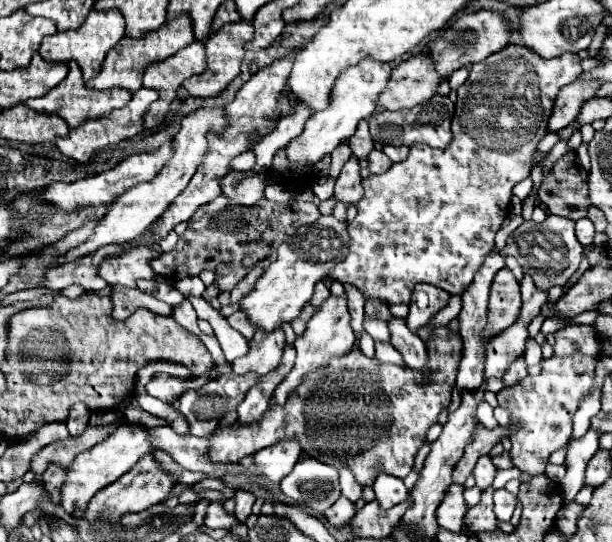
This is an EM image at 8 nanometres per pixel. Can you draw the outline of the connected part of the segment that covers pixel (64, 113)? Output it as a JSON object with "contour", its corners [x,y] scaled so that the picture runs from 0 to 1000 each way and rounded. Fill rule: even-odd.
{"contour":[[[113,113],[113,135],[106,142],[106,149],[100,149],[93,161],[87,161],[77,175],[70,179],[60,179],[60,183],[47,183],[41,186],[47,197],[60,201],[60,205],[77,205],[77,208],[93,208],[100,212],[113,234],[126,234],[129,227],[136,227],[139,220],[145,216],[165,216],[165,212],[175,212],[181,201],[191,201],[191,197],[201,197],[211,190],[217,175],[198,161],[185,161],[185,164],[175,164],[175,168],[158,168],[158,164],[149,164],[139,157],[136,149],[136,138],[132,138],[132,127],[126,120],[126,113]]]}

